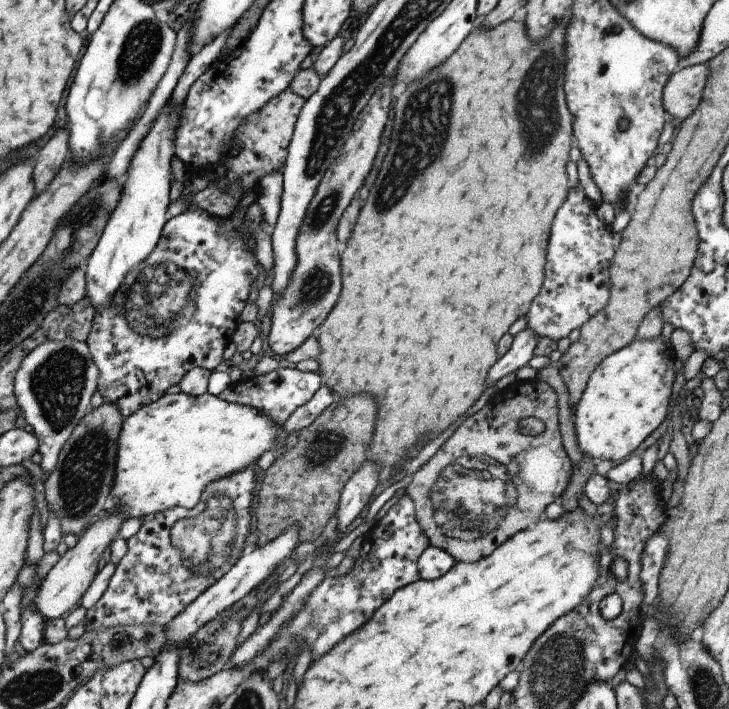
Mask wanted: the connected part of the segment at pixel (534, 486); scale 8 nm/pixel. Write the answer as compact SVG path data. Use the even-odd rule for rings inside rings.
M536 378L515 380L493 394L484 407L455 428L435 454L411 475L405 491L412 500L415 520L429 539L429 545L444 550L457 563L472 563L489 556L510 536L541 520L545 506L557 502L567 486L571 467L557 430L555 392ZM525 417L543 422L543 432L537 436L521 434L519 420Z

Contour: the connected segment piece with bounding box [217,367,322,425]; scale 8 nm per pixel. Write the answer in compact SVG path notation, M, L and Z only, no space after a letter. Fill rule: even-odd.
M277 368L264 375L242 377L240 380L230 382L219 394L221 400L248 406L273 419L276 425L282 425L289 415L302 404L305 404L314 392L322 385L321 376L317 372L303 372L290 368Z

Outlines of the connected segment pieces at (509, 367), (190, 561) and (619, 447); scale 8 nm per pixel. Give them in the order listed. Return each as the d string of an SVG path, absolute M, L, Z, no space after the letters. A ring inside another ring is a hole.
M524 327L515 336L509 350L499 357L493 366L489 367L486 374L486 386L495 383L499 378L516 371L523 364L528 364L528 360L533 356L533 348L537 344L539 335L534 335L534 332L529 327Z
M253 465L242 471L207 483L201 491L199 500L190 509L174 506L153 513L140 522L139 530L126 540L126 553L116 564L116 569L108 581L105 591L95 604L86 610L87 631L116 626L142 624L166 625L180 610L183 610L197 595L217 582L230 566L246 550L246 536L251 523L251 499L256 493Z
M658 335L656 338L653 338L652 340L648 339L634 339L630 342L629 345L624 346L622 349L619 349L618 351L615 351L614 353L611 353L609 356L606 356L601 362L597 363L597 366L595 367L595 370L591 372L589 375L588 381L586 382L585 388L583 389L583 392L580 394L578 403L576 404L576 407L573 409L573 417L572 422L574 424L574 430L575 430L575 436L576 436L576 444L579 448L579 451L584 456L589 456L591 458L600 458L602 460L621 460L621 458L625 458L627 454L631 454L651 432L659 424L663 421L665 416L669 413L667 410L667 406L669 404L669 396L671 396L671 384L673 384L673 379L675 378L675 372L673 371L673 365L670 361L670 358L667 357L667 354L665 354L666 350L671 350L669 348L666 348L666 346L663 343L663 340Z

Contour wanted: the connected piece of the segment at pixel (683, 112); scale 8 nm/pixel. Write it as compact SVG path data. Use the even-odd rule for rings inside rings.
M701 63L683 67L669 75L662 88L663 110L679 120L689 116L700 101L707 73L706 63Z

